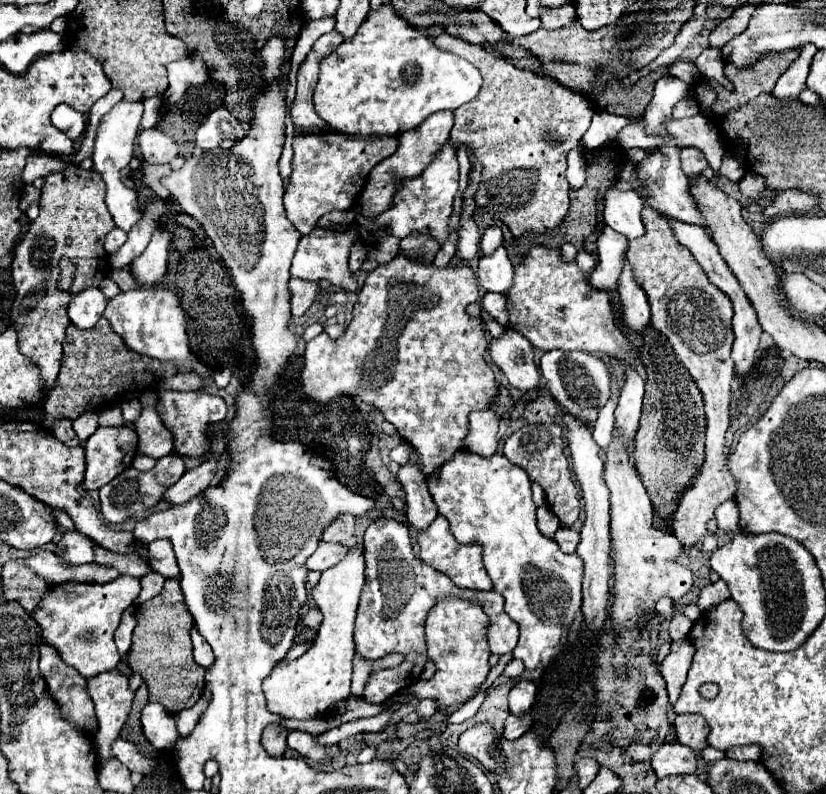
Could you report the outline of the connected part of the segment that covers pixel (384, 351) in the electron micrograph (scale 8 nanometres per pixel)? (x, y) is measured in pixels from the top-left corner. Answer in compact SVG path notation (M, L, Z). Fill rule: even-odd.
M397 253L389 263L367 275L347 331L335 341L323 331L307 343L301 367L303 393L315 403L359 397L375 405L397 427L399 435L419 451L423 473L431 475L463 447L469 413L489 409L499 393L493 371L483 357L487 349L483 323L465 313L465 307L475 301L479 301L479 283L467 263L437 267L431 261L423 263Z

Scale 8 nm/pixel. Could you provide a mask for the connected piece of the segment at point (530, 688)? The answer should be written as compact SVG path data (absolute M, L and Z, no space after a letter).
M523 679L523 681L515 683L515 687L509 693L509 711L511 711L511 715L523 717L525 713L529 713L529 709L535 703L535 693L537 693L537 687L531 681Z

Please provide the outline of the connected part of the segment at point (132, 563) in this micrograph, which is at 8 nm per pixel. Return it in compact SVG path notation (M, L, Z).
M97 547L95 549L95 563L101 563L101 565L109 565L113 569L117 569L121 575L131 575L131 577L137 577L141 579L143 575L149 573L149 565L145 563L143 557L139 557L139 553L111 553L103 547Z

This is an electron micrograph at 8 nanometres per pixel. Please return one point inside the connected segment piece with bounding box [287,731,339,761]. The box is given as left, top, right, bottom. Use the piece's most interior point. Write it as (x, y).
(305, 743)

